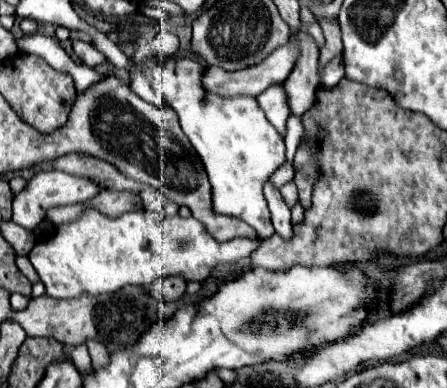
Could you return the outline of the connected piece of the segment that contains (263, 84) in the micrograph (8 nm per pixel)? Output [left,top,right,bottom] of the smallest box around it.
[204,34,300,96]

